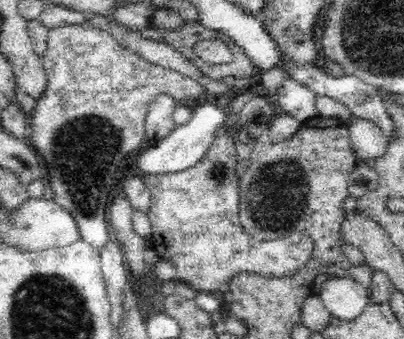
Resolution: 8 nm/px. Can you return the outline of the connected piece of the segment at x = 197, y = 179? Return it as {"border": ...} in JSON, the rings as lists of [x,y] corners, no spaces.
{"border":[[[222,128],[196,166],[150,178],[148,184],[152,196],[148,210],[152,248],[164,262],[176,266],[176,280],[194,292],[220,294],[236,274],[244,272],[266,278],[292,276],[314,252],[314,238],[308,232],[290,232],[278,240],[254,240],[244,226],[240,226],[240,176],[236,176],[236,156],[234,134]]]}

